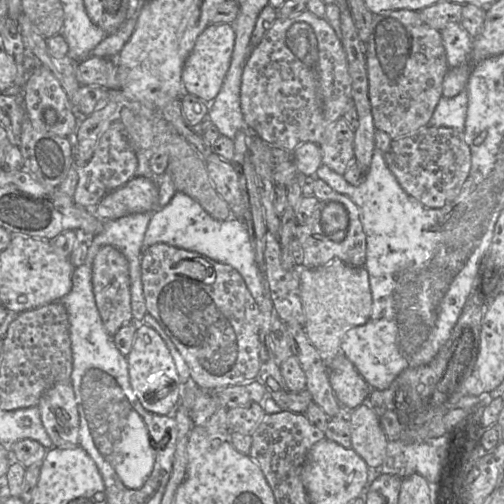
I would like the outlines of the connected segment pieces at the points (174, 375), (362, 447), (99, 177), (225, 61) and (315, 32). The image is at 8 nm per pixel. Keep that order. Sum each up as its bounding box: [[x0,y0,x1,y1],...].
[[127,324,184,415],[347,403,388,467],[73,119,137,210],[182,24,235,104],[240,9,354,154]]

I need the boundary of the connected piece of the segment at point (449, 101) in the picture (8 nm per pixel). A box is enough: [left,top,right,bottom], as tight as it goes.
[429,88,467,133]

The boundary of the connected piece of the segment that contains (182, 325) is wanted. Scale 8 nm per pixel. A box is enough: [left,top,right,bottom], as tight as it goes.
[143,245,261,389]

